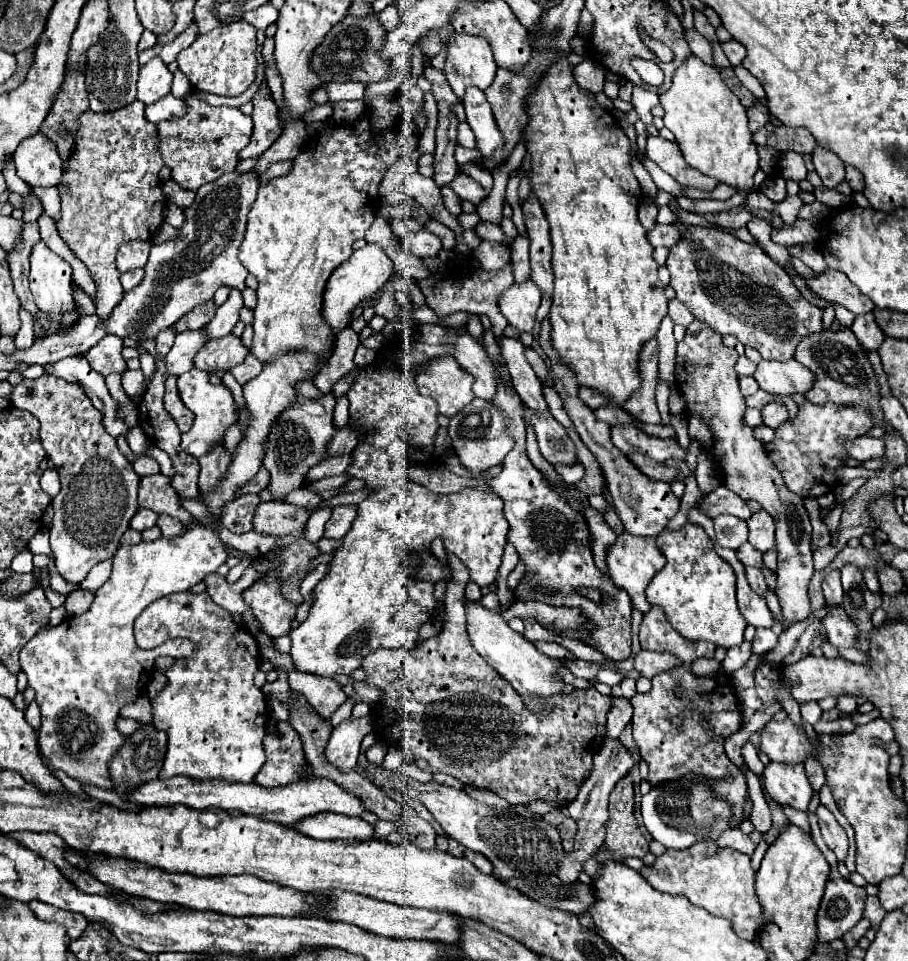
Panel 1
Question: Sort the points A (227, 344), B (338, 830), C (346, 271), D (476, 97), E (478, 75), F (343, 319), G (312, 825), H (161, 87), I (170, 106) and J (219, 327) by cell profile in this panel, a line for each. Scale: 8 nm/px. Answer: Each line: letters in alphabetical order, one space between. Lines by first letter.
A
B G
C F
D
E
H
I
J

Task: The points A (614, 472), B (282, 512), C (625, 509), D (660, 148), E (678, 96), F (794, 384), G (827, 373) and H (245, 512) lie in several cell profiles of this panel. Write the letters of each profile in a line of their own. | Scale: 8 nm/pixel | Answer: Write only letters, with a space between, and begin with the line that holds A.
A C
B
D
E
F
G
H

